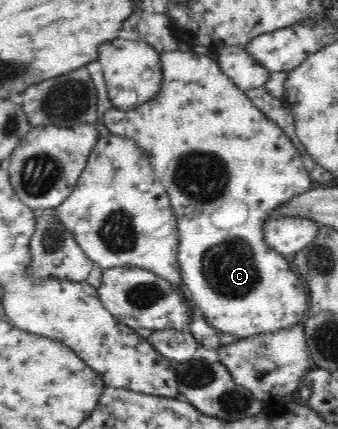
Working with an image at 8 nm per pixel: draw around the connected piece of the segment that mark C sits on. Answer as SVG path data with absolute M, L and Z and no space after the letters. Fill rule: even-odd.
M175 50L165 52L160 57L163 80L159 92L134 109L109 110L104 123L111 133L137 143L149 158L155 177L167 190L177 218L178 263L185 292L201 309L208 324L227 340L241 340L299 324L303 320L303 313L309 308L307 287L300 276L289 269L289 262L284 255L266 245L263 228L279 206L311 189L313 181L304 168L300 152L283 133L283 129L267 118L244 90L235 86L211 56L193 50ZM225 200L241 200L247 204L249 216L241 228L245 228L245 244L251 246L223 244L235 242L233 234L239 232L217 232L215 224L211 222L211 214L219 210Z

